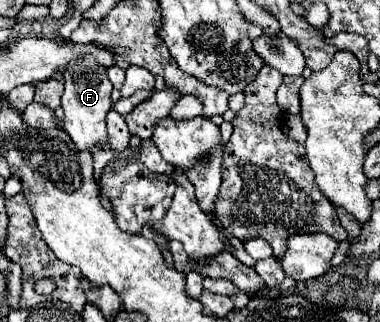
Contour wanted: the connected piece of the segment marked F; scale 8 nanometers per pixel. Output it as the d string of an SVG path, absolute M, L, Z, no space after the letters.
M83 60L83 64L75 64L75 68L65 68L63 82L65 82L65 92L61 96L61 106L65 110L63 126L67 134L83 152L91 148L105 150L109 146L105 116L111 110L111 90L113 90L111 80L107 78L107 70L99 68L95 60Z

